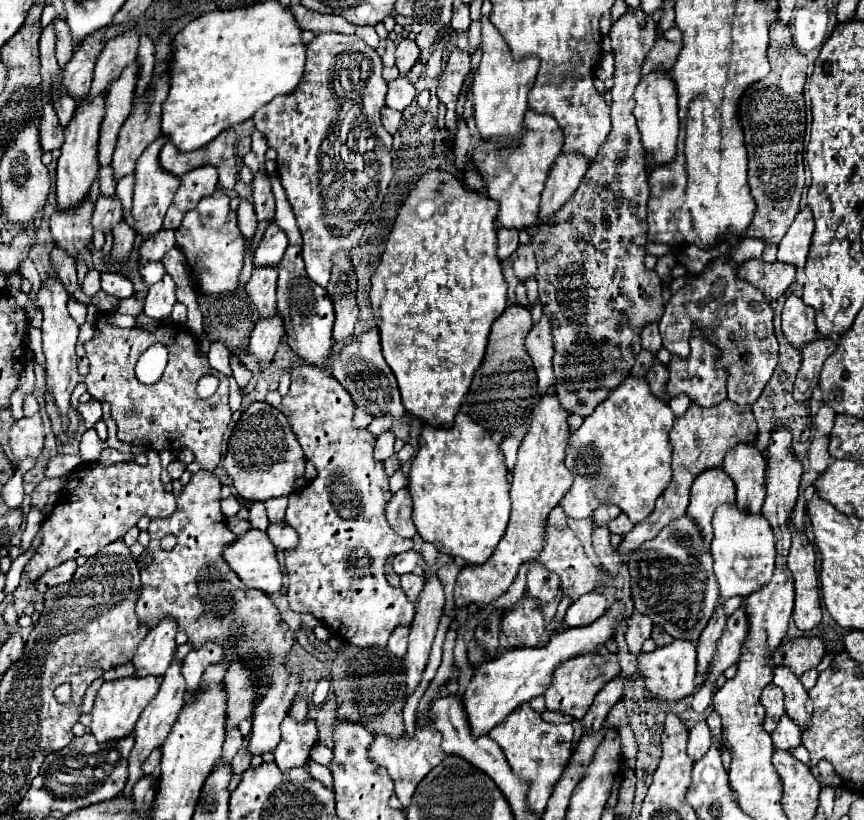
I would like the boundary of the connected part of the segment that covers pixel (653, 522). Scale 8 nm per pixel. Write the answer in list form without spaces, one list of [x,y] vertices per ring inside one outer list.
[[[724,399],[722,403],[714,405],[714,407],[700,407],[700,405],[690,405],[688,411],[682,417],[676,417],[674,427],[670,431],[670,443],[674,447],[672,453],[672,469],[674,469],[674,477],[670,481],[670,485],[666,487],[666,491],[658,497],[656,507],[652,511],[652,515],[634,525],[634,529],[630,533],[624,535],[624,543],[618,547],[620,555],[626,555],[630,551],[636,551],[640,547],[640,543],[652,539],[662,527],[666,527],[672,519],[678,519],[686,513],[688,509],[688,497],[690,497],[690,487],[694,483],[694,479],[712,467],[720,467],[724,455],[738,443],[756,443],[756,419],[752,415],[750,405],[740,407],[738,403],[732,403],[730,399]]]

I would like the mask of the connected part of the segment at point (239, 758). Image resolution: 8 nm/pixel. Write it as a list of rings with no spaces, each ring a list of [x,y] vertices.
[[[246,735],[244,737],[244,743],[242,743],[242,747],[240,747],[240,751],[236,753],[236,757],[232,759],[232,767],[234,767],[234,775],[236,773],[244,773],[248,767],[250,767],[250,763],[252,763],[252,759],[250,757],[246,757],[246,753],[242,753],[242,749],[246,749],[246,741],[250,739],[250,735]]]

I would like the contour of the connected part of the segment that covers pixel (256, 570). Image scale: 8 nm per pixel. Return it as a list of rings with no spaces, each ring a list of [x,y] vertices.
[[[250,529],[244,533],[238,541],[226,547],[224,559],[244,581],[244,585],[260,589],[266,595],[282,589],[284,569],[270,537],[264,531]]]

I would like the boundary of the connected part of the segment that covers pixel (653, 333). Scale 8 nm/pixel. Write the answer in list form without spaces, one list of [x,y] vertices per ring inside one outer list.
[[[650,323],[646,325],[646,329],[642,331],[642,347],[650,353],[658,353],[662,349],[662,337],[658,333],[658,325]]]

